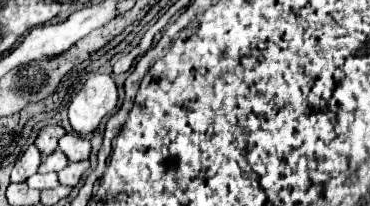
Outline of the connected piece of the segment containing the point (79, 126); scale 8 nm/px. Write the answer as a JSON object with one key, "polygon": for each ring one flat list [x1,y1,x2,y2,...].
{"polygon":[[95,74,83,84,79,94,69,104,69,122,77,134,91,134,103,116,107,116,115,106,117,86,113,78,107,74]]}

